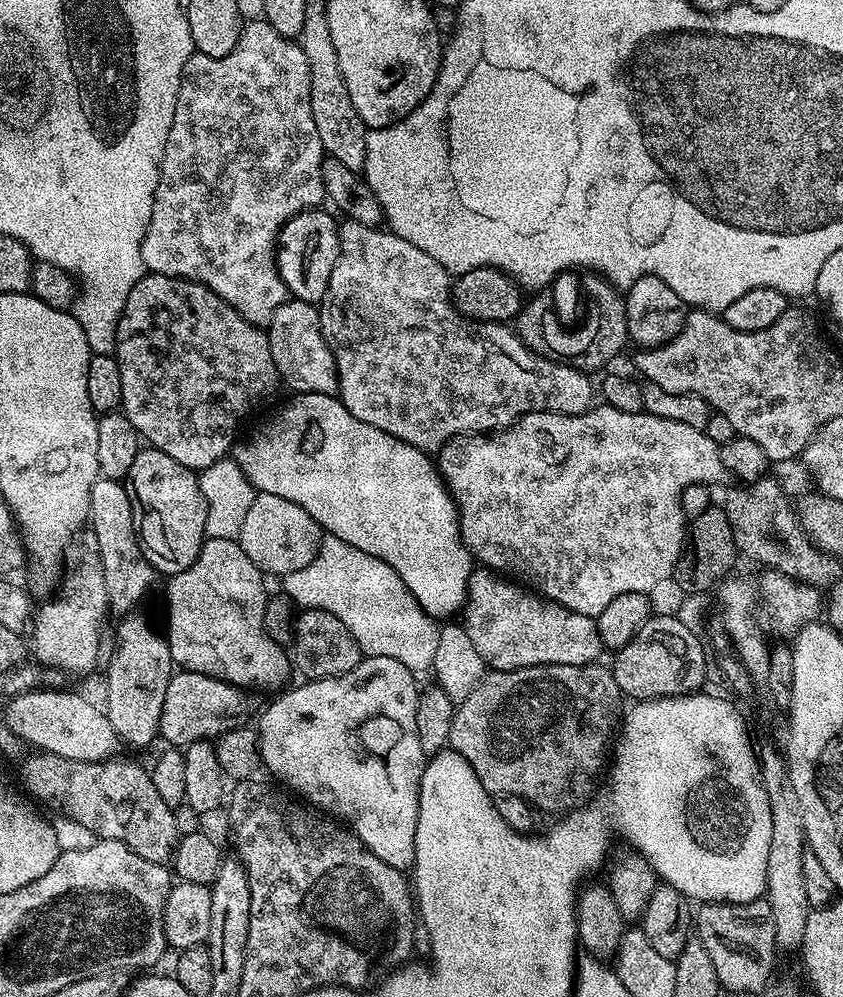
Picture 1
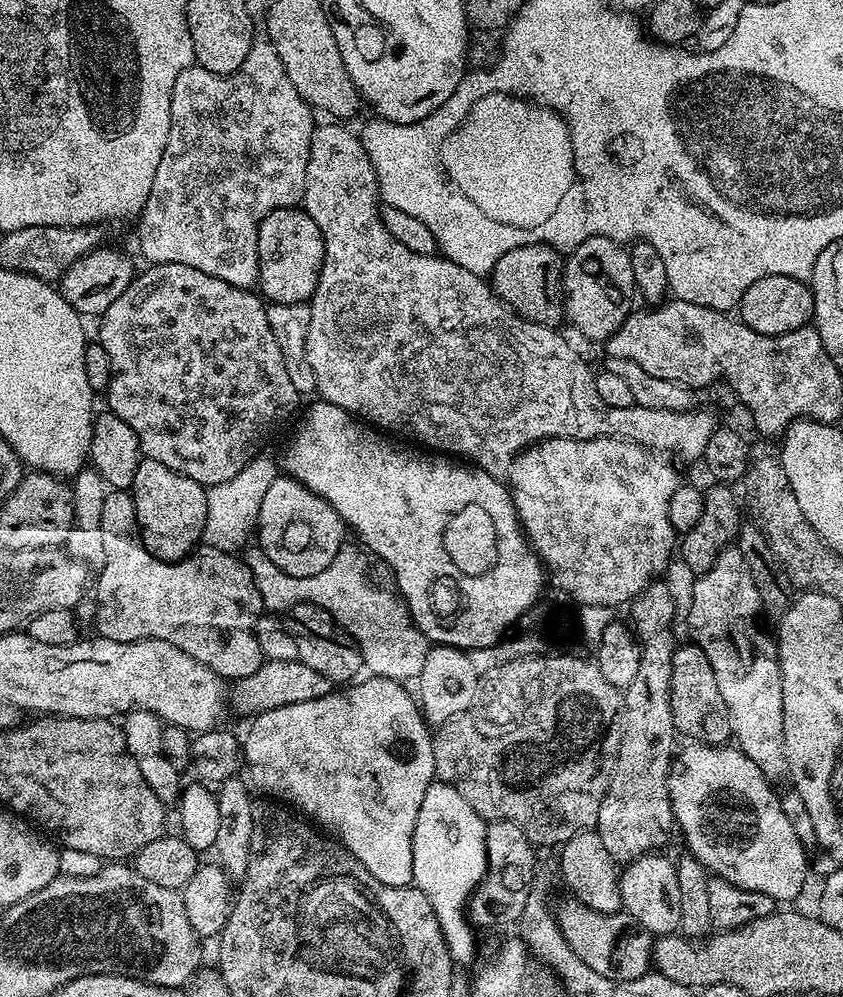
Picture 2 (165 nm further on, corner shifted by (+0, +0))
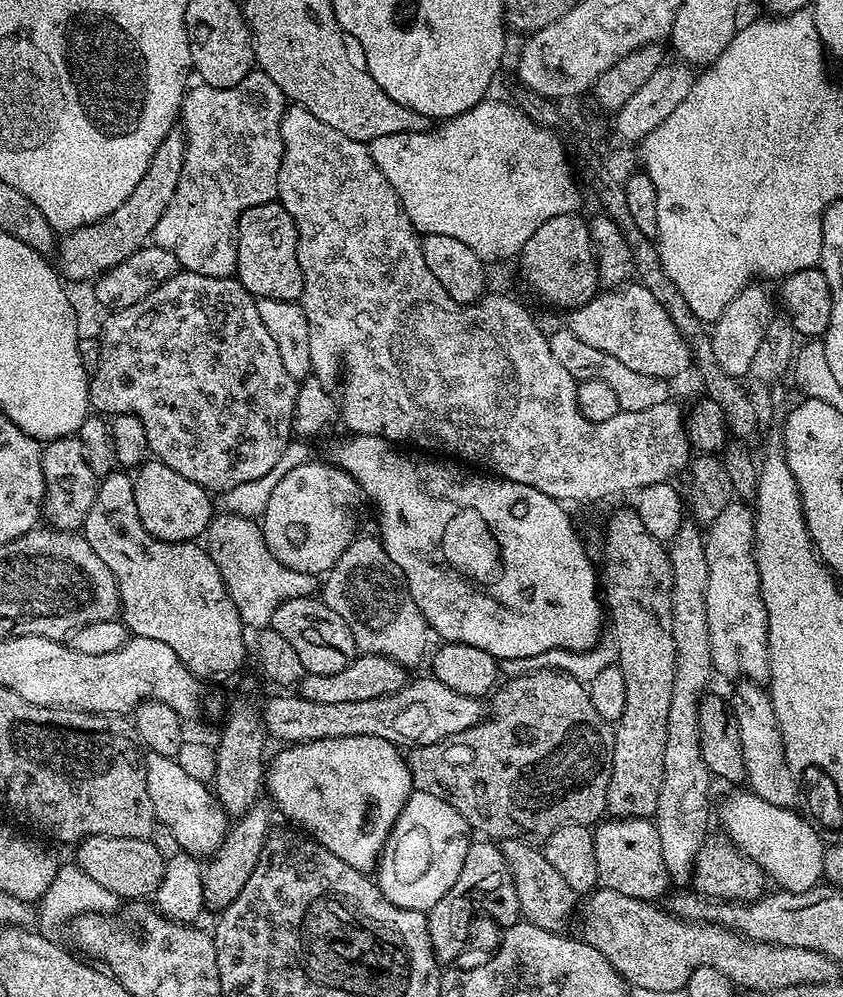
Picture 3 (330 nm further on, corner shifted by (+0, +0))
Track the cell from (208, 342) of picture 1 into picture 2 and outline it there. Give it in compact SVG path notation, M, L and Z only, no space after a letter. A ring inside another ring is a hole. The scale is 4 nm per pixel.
M153 264L145 267L133 279L122 295L99 317L100 336L98 343L110 354L110 382L106 393L107 411L113 412L134 434L138 434L141 453L154 462L162 462L162 466L170 466L170 470L180 472L184 476L194 478L194 482L211 486L218 482L226 482L246 466L246 462L265 451L264 443L279 430L292 416L296 403L302 400L301 393L294 390L294 382L290 382L290 374L286 370L286 362L282 362L282 350L278 346L278 338L274 338L274 330L270 330L270 318L265 301L255 291L230 286L230 282L222 282L222 278L214 278L210 274L202 274L202 270L194 270L194 266L181 264Z

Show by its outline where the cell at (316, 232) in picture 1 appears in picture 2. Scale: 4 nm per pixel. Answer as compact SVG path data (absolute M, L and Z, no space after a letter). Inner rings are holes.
M303 207L279 208L260 223L258 230L258 292L273 304L306 304L311 301L320 281L324 261L324 239L318 222Z

